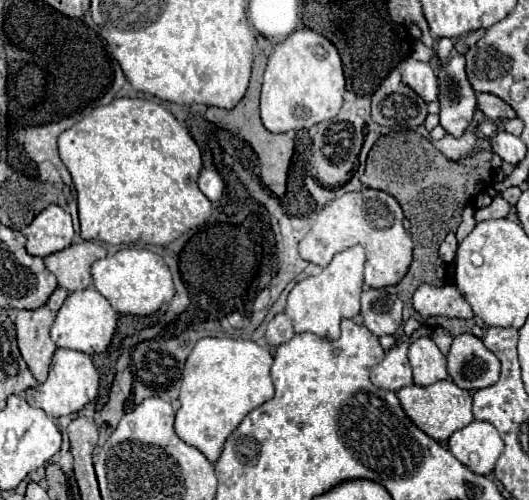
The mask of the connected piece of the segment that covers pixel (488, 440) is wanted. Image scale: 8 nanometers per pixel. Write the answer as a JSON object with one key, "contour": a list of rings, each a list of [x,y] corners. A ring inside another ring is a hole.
{"contour":[[[473,420],[449,438],[451,454],[475,474],[489,474],[503,452],[503,440],[493,424]]]}

